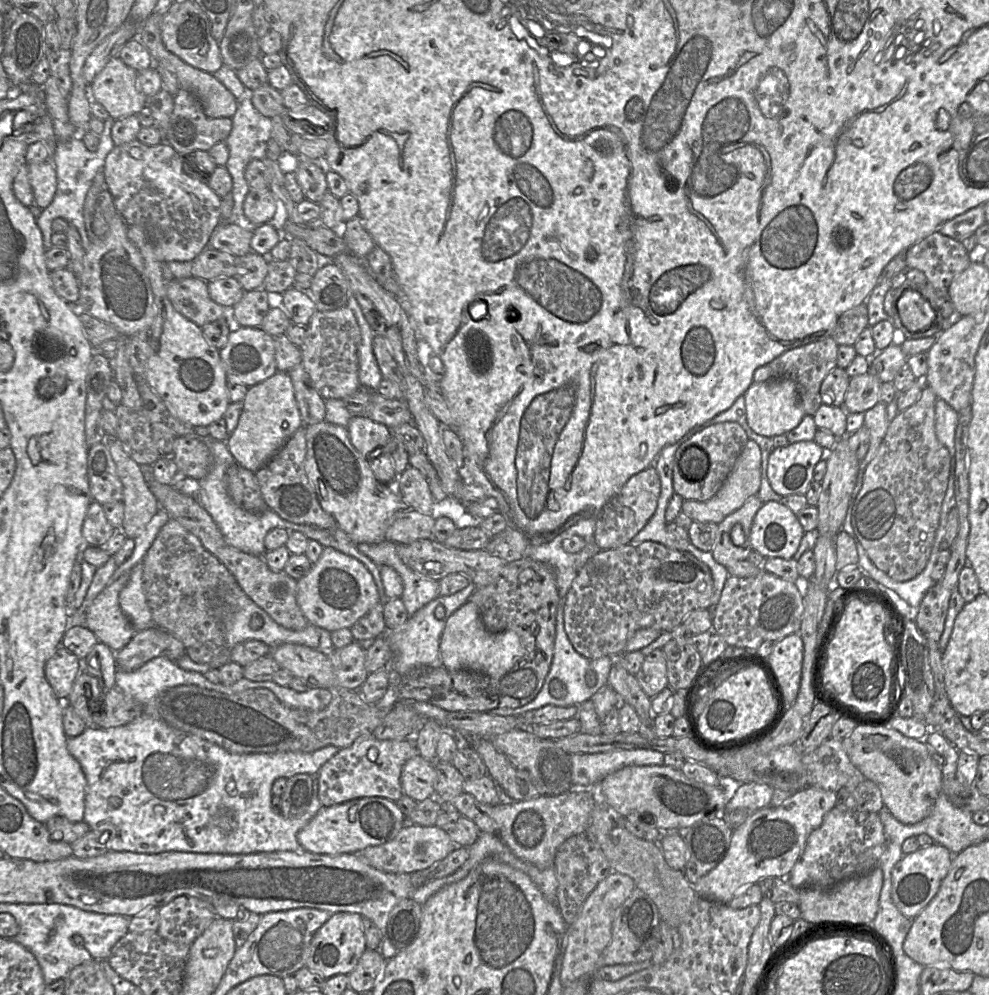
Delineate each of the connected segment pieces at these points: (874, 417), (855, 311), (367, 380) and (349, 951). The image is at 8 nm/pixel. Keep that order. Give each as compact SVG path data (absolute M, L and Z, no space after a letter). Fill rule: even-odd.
M878 402L874 407L864 413L864 427L869 431L870 444L869 449L862 461L860 461L859 474L864 474L867 465L875 457L881 442L887 432L889 421L887 419L887 405Z
M861 303L839 317L831 337L839 346L854 345L860 333L867 327L867 305L866 303Z
M350 294L346 306L354 313L361 331L361 343L358 349L359 382L362 388L376 391L383 377L373 353L372 341L375 333L354 295Z
M358 913L332 914L312 939L306 967L325 979L341 974L349 975L367 950L362 918Z

